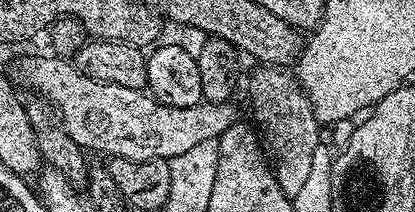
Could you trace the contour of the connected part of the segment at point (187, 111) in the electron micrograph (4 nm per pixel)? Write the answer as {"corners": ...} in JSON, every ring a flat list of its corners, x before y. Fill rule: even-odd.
{"corners":[[56,55,48,56,33,57,30,61,23,62,21,77,31,88,38,89,54,105,52,108,55,110,61,126,67,131,67,135,71,135,71,139,75,139,75,143,81,145,82,150,94,149,97,153,105,153,106,158,122,157,136,161,168,159,175,155,183,155,183,151,191,151,191,147,196,147,198,143,216,141,223,135,223,131,227,131,227,127,235,124,232,104,205,101,200,105,188,105,187,107,165,105,145,91,87,79,87,75,83,75,73,68,72,60]]}

